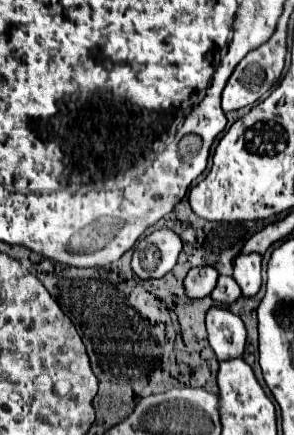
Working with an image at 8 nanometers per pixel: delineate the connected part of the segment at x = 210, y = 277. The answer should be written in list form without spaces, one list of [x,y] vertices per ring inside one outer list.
[[[195,267],[187,273],[183,287],[189,299],[201,299],[211,293],[217,281],[217,271],[213,267]]]

